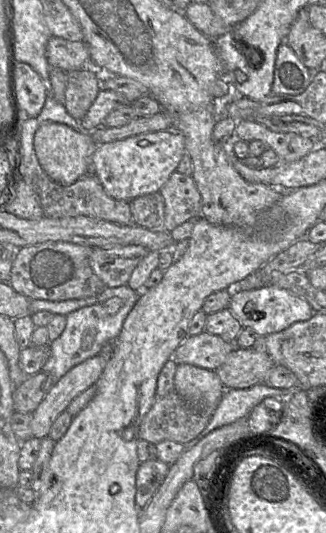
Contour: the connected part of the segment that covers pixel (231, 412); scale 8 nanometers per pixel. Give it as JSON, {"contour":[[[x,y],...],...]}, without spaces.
{"contour":[[[258,383],[249,388],[225,390],[206,427],[197,437],[183,444],[185,450],[192,448],[213,430],[235,422],[241,417],[247,417],[251,410],[263,399],[267,397],[281,397],[296,390],[304,389],[300,387],[280,389],[270,387],[265,383]]]}

